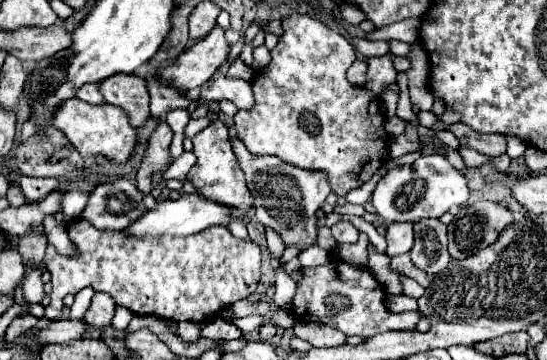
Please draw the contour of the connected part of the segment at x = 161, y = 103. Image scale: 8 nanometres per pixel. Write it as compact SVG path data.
M157 75L149 77L147 85L149 85L149 93L151 93L151 117L161 117L167 111L177 109L177 107L187 109L187 105L193 99L193 97L187 97L187 95L179 93L177 89L173 89L169 85L159 83Z

